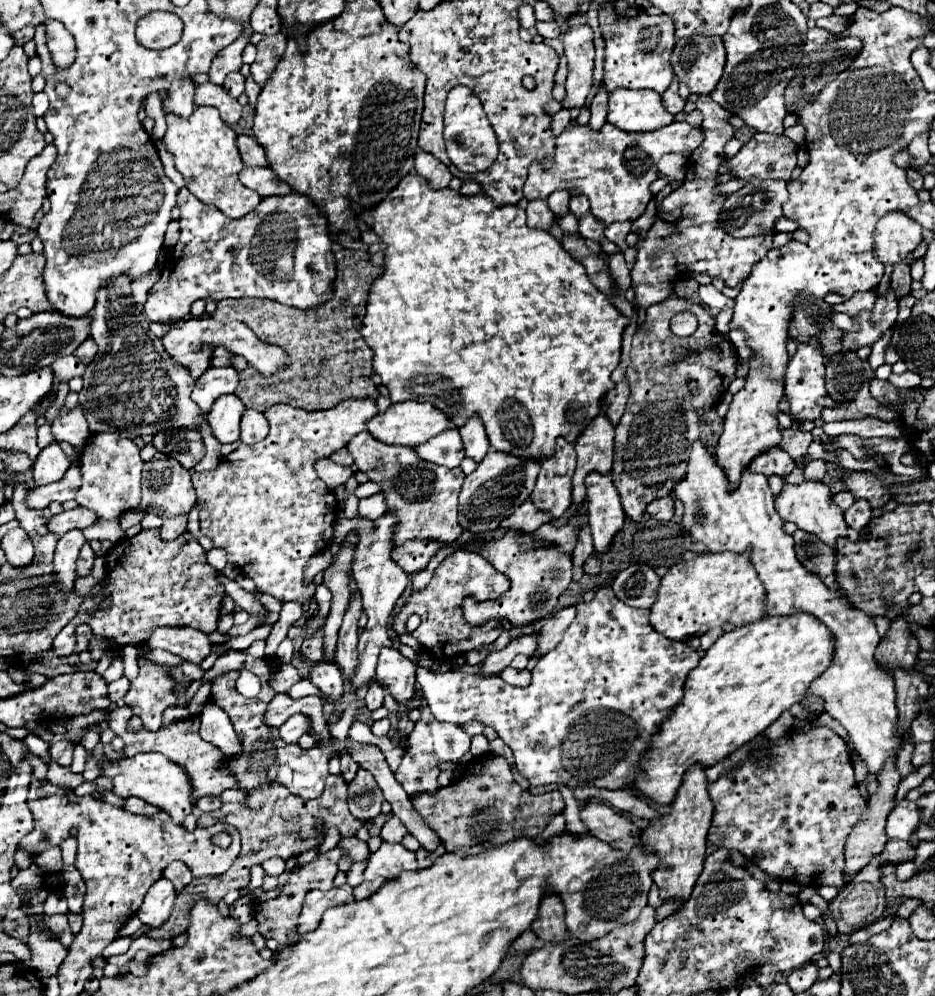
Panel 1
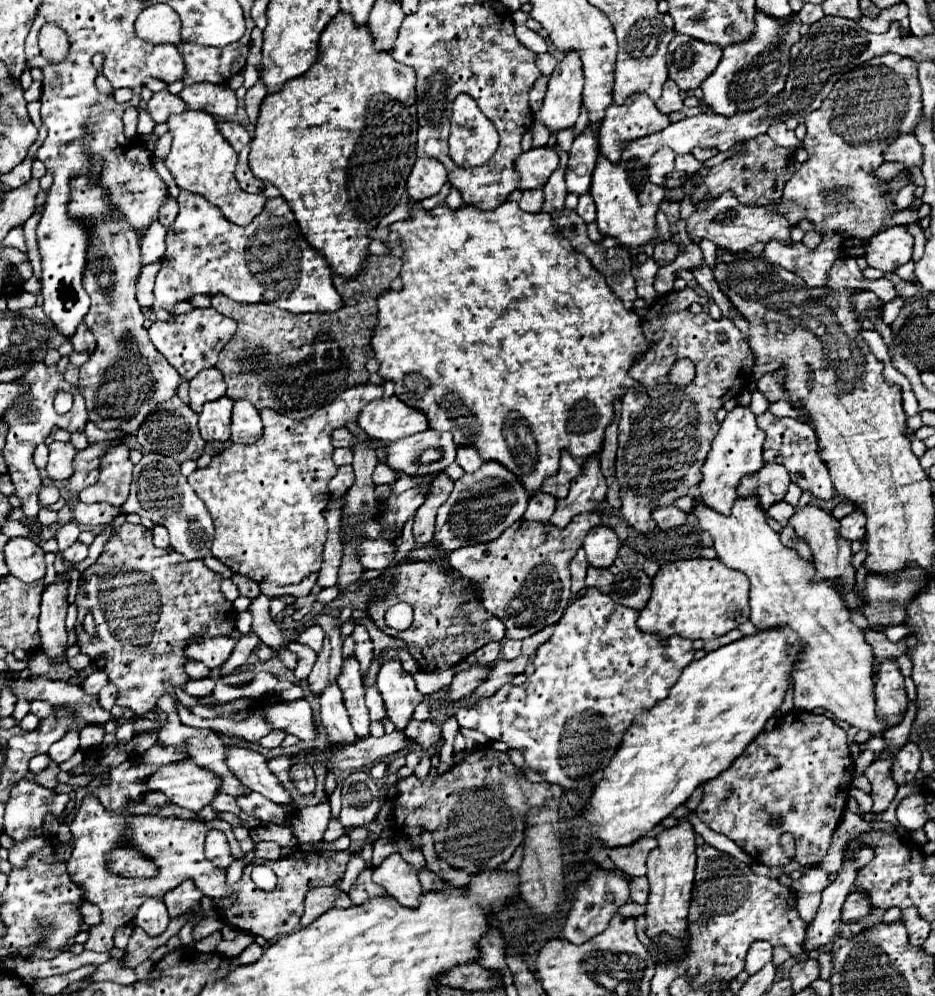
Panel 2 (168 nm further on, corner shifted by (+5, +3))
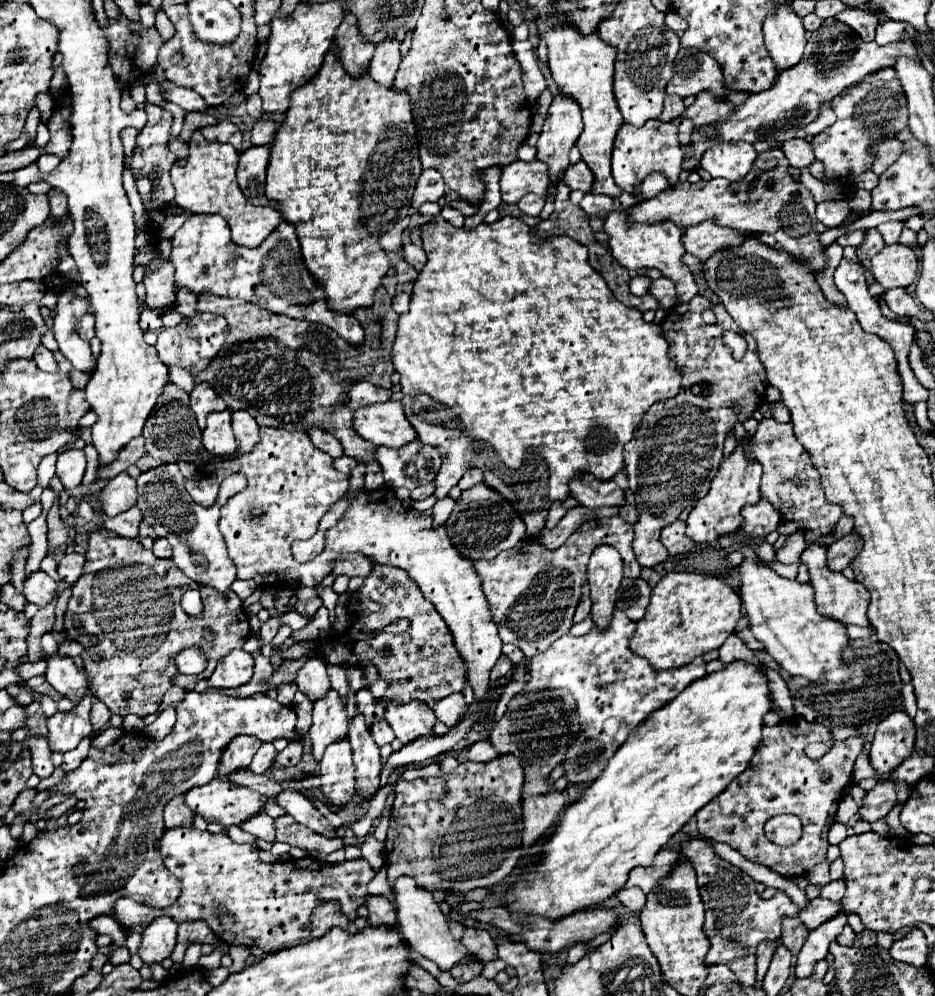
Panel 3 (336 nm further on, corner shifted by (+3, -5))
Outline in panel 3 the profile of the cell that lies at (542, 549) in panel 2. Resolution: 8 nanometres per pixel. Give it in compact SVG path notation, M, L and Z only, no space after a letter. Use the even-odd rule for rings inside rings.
M603 517L583 523L557 551L547 551L537 540L531 540L522 549L501 551L491 561L475 561L503 643L517 645L525 657L531 659L543 653L555 639L567 635L581 599L581 589L587 583L587 563L593 549L599 545L613 545L625 561L625 576L637 579L641 567L633 555L631 543L631 523L625 523L621 517Z

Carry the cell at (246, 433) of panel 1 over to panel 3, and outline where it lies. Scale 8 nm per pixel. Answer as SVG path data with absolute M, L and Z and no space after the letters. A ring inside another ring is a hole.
M233 411L231 423L233 423L237 443L239 443L239 453L241 455L249 453L259 441L259 425L247 411Z

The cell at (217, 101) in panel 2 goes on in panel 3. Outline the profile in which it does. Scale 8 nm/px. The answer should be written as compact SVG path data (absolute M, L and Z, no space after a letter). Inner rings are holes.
M165 81L165 85L163 85L163 99L183 107L185 111L199 111L199 113L209 111L209 107L207 107L205 99L201 99L201 95L189 91L187 87L177 87L171 81Z

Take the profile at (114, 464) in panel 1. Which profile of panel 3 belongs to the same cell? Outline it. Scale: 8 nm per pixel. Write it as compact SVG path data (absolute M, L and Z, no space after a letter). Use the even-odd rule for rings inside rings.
M121 473L105 485L101 493L97 493L97 501L101 505L101 511L107 517L115 517L127 509L131 509L137 503L137 487L135 479L131 479L127 473Z

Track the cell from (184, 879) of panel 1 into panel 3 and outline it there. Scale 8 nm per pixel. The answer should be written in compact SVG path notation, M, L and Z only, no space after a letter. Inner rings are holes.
M203 921L181 923L181 925L179 925L179 935L177 935L177 947L175 947L171 959L181 965L183 955L185 955L185 949L187 949L191 943L201 943L201 945L203 945L203 943L209 943L209 945L215 945L215 943L217 943L217 937L213 935L213 931L211 931Z

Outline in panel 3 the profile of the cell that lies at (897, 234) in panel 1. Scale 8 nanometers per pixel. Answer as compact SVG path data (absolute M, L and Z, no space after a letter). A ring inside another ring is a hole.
M895 243L883 247L871 259L871 273L885 291L895 287L909 287L917 279L917 255L911 247Z

